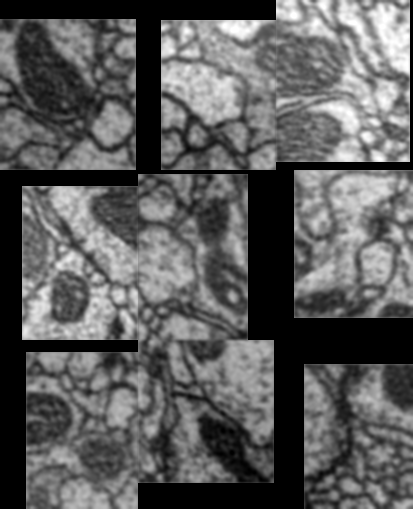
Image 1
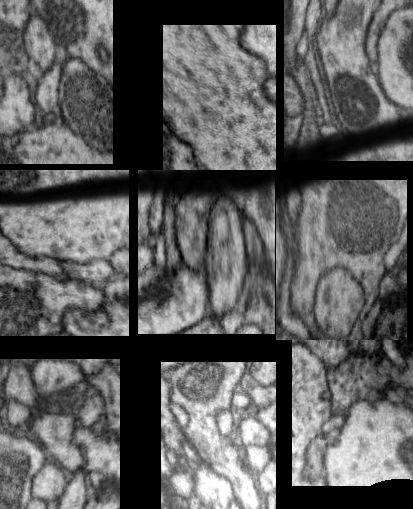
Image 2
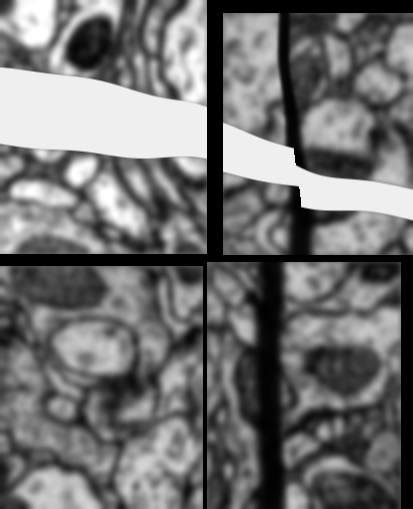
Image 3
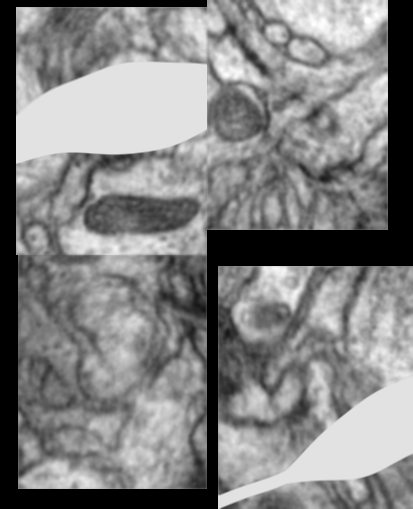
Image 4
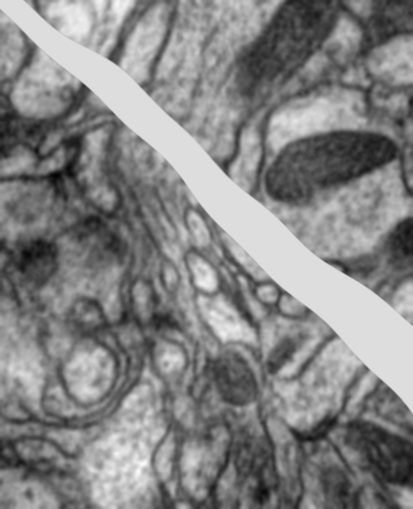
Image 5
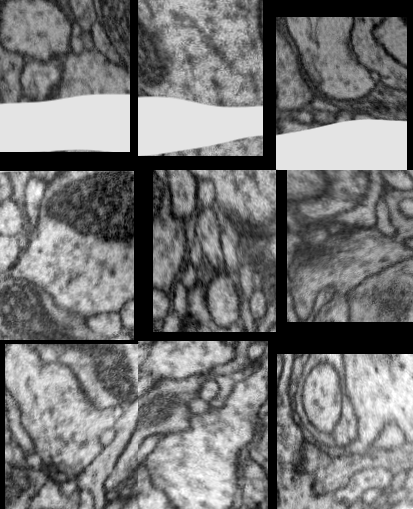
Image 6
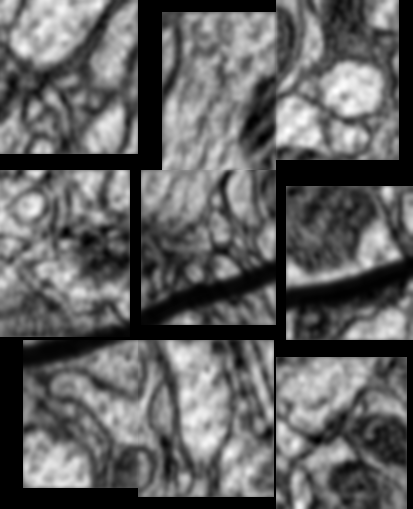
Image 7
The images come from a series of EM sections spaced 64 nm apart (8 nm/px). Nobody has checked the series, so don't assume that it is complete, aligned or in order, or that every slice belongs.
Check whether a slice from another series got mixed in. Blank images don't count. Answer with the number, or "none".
1

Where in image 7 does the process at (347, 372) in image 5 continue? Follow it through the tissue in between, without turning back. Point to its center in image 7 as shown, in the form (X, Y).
(324, 386)

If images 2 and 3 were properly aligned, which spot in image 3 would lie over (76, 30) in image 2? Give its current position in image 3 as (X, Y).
(310, 18)

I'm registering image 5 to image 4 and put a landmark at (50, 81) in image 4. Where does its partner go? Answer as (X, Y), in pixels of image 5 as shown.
(254, 99)

